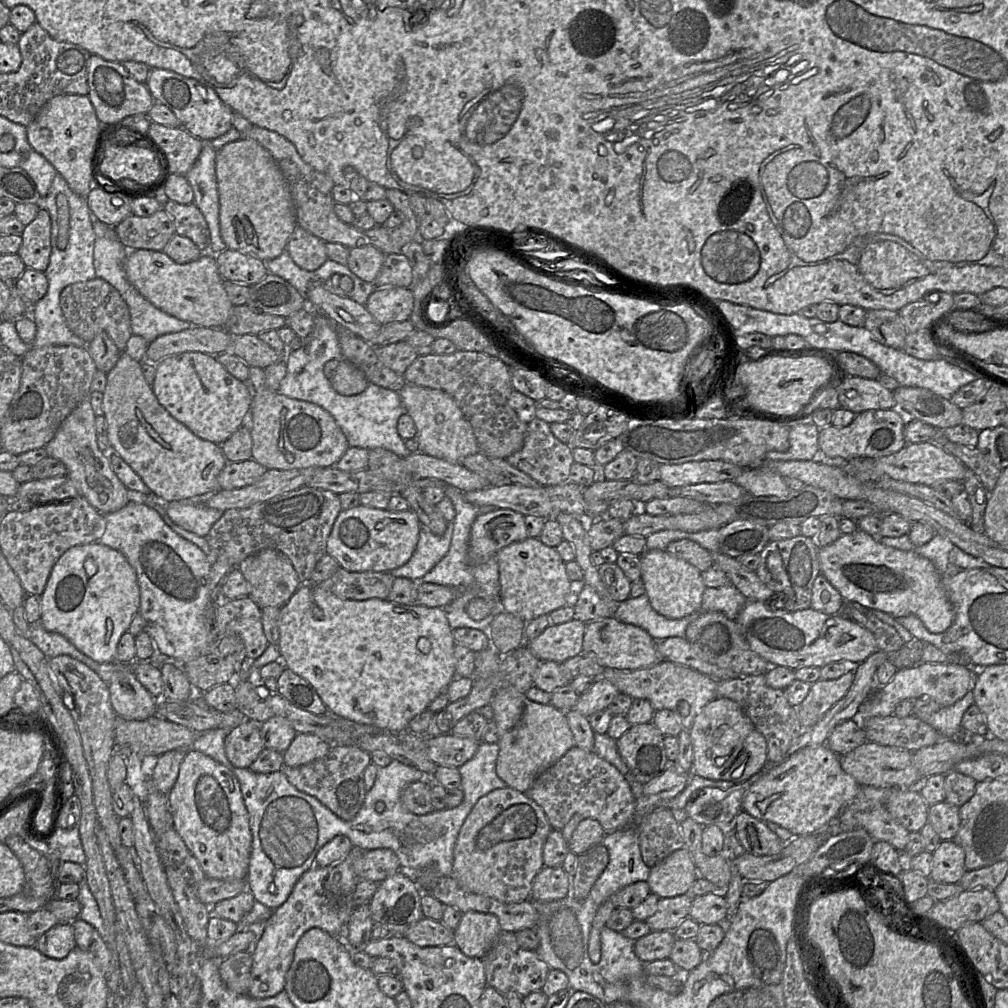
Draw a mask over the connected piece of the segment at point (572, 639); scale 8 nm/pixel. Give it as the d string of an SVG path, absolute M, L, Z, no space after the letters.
M574 618L563 624L551 624L525 646L541 661L563 663L583 652L586 623Z

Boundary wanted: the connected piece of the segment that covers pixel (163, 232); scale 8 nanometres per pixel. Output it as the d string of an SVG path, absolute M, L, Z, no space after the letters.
M163 208L149 217L129 215L114 229L121 243L129 251L163 251L175 234L173 221Z

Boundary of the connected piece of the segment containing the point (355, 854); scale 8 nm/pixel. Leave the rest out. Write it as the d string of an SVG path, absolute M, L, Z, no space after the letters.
M352 846L351 851L344 859L326 867L314 866L299 878L291 895L280 907L272 912L272 915L265 922L262 935L250 950L253 963L251 984L247 991L249 996L253 998L268 998L275 996L285 989L286 974L293 962L296 945L302 935L309 929L319 928L333 937L344 940L348 922L355 910L354 892L360 882L360 878L355 872L354 864L362 857L365 851L368 850Z

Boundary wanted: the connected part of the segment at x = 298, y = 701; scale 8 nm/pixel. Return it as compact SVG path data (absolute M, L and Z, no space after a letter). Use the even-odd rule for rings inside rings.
M285 668L277 678L278 693L298 708L316 715L327 712L313 686L304 678Z

